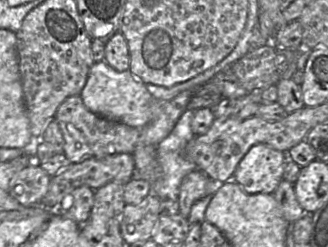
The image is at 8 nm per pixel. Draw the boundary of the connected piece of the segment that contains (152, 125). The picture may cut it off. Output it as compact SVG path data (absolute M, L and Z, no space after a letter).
M192 91L181 92L171 100L157 101L157 116L140 127L132 127L91 112L79 95L66 98L58 107L54 119L59 124L63 138L63 153L71 163L89 158L102 158L118 153L133 154L137 146L157 146L174 129L181 115L188 108Z

